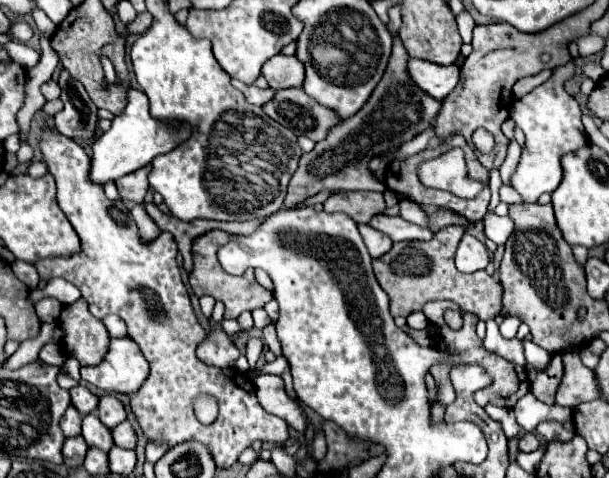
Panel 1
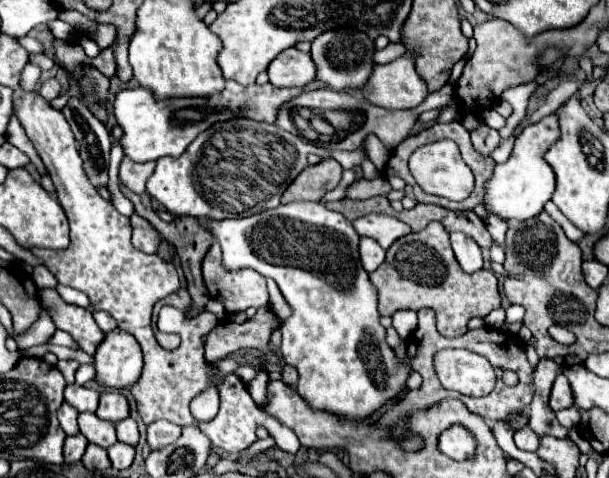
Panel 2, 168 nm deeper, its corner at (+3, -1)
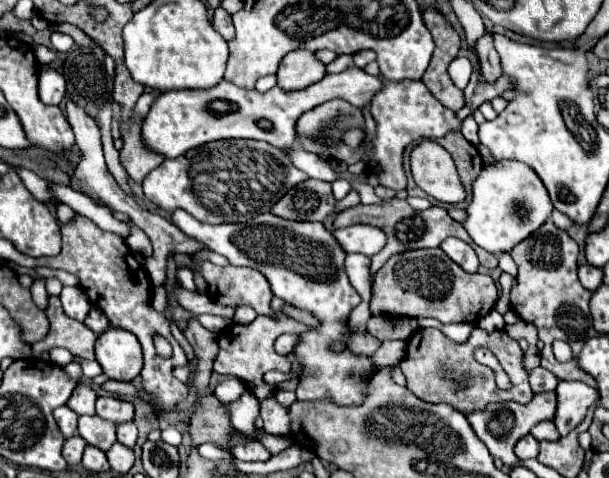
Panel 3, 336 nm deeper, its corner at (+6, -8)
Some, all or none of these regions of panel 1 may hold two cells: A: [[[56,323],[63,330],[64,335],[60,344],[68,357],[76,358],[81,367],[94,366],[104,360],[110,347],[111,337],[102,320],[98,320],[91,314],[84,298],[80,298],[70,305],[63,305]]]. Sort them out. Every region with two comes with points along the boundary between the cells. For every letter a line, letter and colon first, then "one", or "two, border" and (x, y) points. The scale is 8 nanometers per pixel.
A: one

